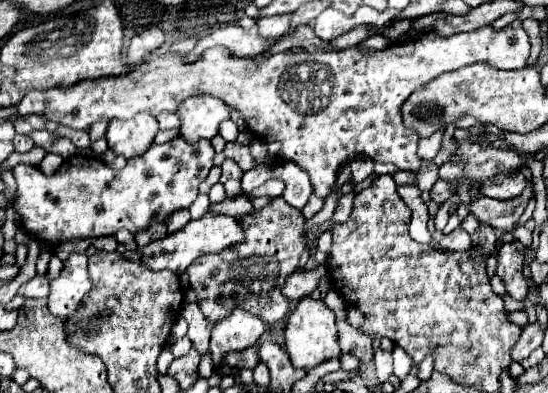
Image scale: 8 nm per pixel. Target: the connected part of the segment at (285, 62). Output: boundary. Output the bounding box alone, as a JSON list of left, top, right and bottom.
[17,21,531,197]

